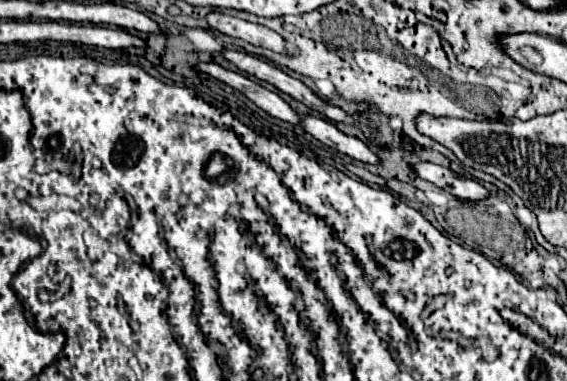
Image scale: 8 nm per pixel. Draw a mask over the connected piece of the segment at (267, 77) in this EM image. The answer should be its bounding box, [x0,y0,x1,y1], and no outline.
[221,49,347,121]

